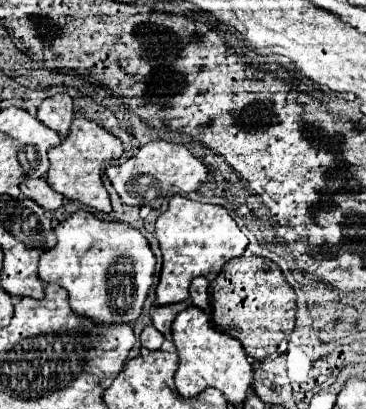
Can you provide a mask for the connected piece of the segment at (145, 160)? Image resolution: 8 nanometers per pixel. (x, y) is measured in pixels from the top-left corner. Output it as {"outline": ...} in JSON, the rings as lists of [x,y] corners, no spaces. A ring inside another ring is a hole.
{"outline":[[[150,141],[144,147],[140,147],[130,159],[124,163],[108,165],[106,169],[108,179],[112,181],[116,193],[122,197],[124,203],[140,207],[140,205],[150,205],[158,209],[166,199],[168,193],[174,191],[198,191],[200,185],[206,181],[208,169],[200,159],[196,159],[182,143],[168,143],[168,141]],[[158,185],[158,187],[154,187]]]}

